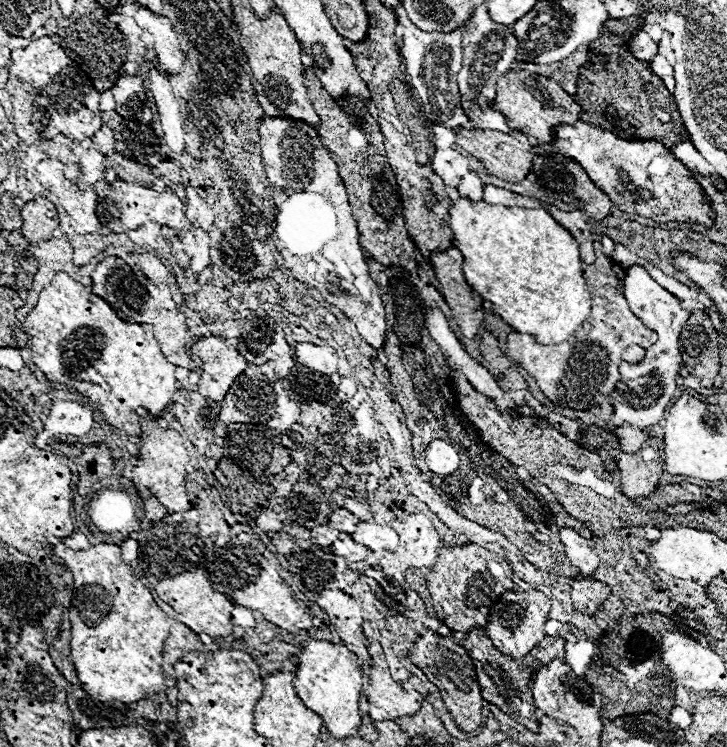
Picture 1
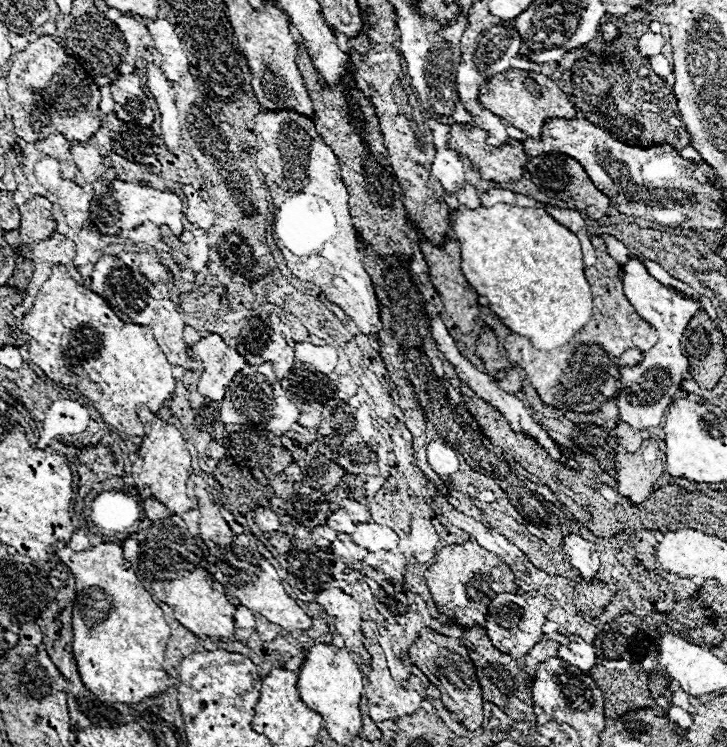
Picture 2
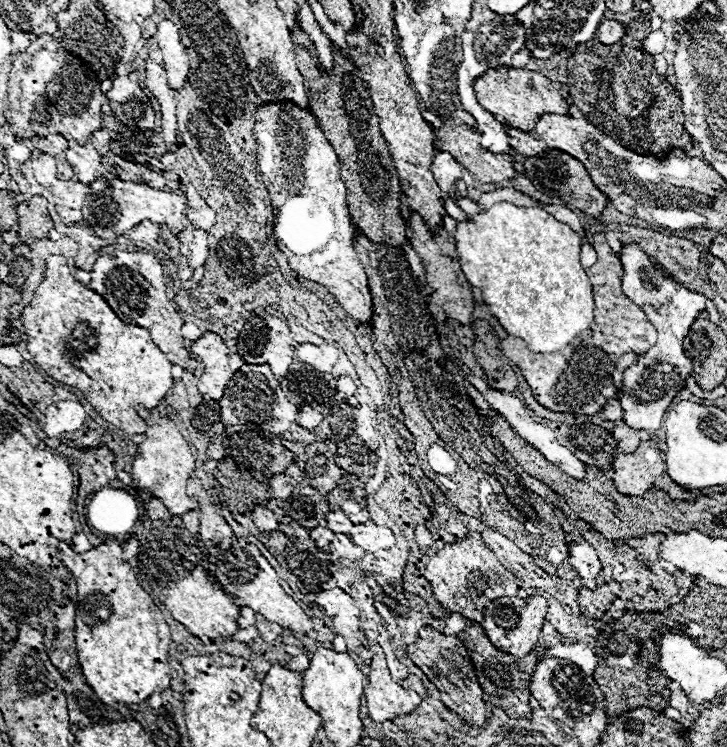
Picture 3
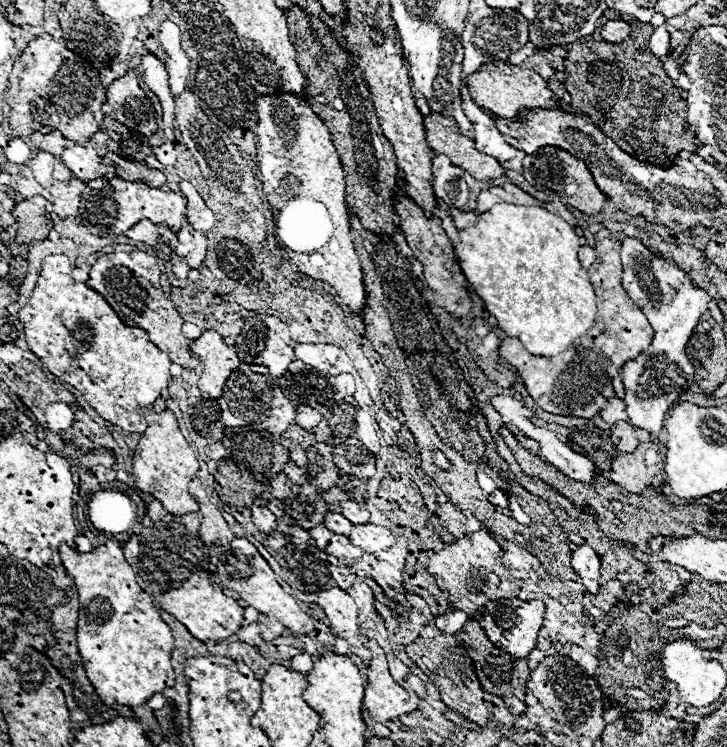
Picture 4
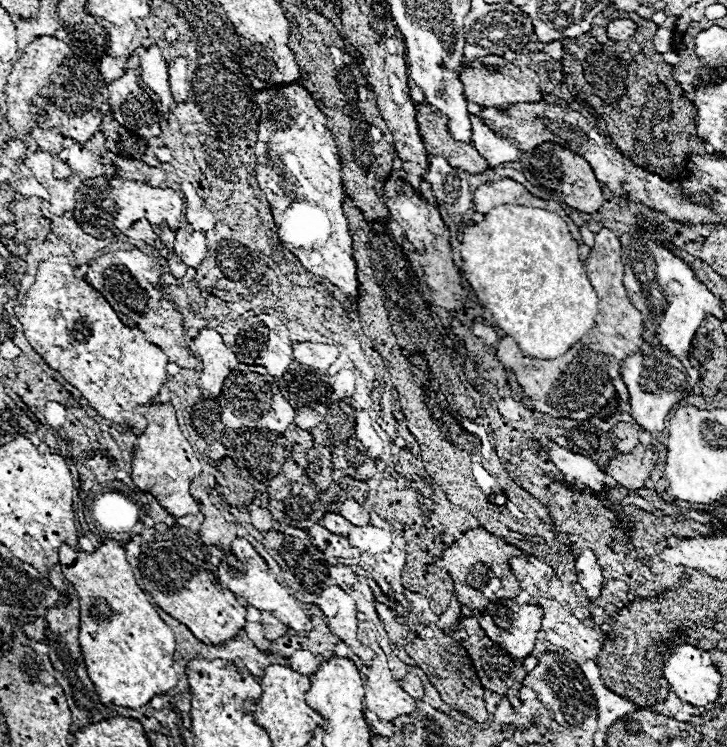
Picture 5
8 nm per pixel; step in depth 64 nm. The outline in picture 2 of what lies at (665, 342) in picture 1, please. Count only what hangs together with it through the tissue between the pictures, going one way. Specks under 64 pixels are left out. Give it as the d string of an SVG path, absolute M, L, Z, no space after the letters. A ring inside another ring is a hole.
M632 256L624 264L622 282L624 282L624 294L628 298L628 302L632 302L634 310L660 334L656 346L650 348L648 352L644 352L644 360L640 364L620 370L620 374L622 374L620 386L628 388L628 390L620 390L620 392L628 392L628 394L614 396L614 402L620 412L618 414L620 422L626 422L636 430L644 430L644 428L654 428L662 422L662 414L668 408L668 404L672 402L674 392L680 390L682 374L688 372L688 360L680 350L680 338L682 338L682 332L686 330L690 318L694 316L694 312L700 310L700 302L692 300L692 298L684 300L682 294L662 286L658 280L654 280L648 274L646 266L642 264L642 260L638 256Z

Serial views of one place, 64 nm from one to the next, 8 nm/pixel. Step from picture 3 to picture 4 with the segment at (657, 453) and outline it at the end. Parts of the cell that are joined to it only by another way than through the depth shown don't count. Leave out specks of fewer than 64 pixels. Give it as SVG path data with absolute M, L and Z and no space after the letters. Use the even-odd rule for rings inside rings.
M642 442L632 454L620 452L612 460L612 468L608 472L610 480L632 494L642 494L652 478L664 468L664 456L654 442Z

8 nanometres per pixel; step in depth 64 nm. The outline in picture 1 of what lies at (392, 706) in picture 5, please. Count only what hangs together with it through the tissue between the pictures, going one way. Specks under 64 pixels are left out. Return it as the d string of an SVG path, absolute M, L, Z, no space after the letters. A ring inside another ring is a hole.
M370 640L366 646L372 656L368 670L370 682L366 686L366 698L370 702L368 716L372 720L396 720L416 714L420 710L420 704L410 702L410 694L392 680L380 644L376 640Z

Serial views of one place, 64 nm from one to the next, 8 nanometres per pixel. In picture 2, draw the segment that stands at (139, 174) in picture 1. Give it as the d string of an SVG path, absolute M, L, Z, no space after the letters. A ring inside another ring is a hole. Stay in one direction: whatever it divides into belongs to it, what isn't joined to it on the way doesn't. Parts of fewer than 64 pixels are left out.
M108 152L108 158L112 160L112 168L116 170L118 178L124 178L126 182L144 182L146 186L156 186L158 190L166 188L166 180L152 174L148 166L138 164L138 162L130 162L130 160L118 156L116 152Z

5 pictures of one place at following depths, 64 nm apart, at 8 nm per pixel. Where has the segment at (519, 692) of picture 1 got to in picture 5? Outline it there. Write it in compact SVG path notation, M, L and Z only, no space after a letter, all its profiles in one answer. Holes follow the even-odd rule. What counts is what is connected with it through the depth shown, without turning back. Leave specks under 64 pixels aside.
M474 616L462 618L460 624L458 624L458 628L452 632L452 638L456 638L456 642L460 642L460 644L468 650L468 656L470 656L474 668L476 668L476 674L478 674L482 686L484 686L486 690L492 690L492 692L496 692L496 694L508 698L508 702L512 704L512 708L518 710L518 708L522 706L522 700L518 698L518 690L520 690L520 686L522 686L522 682L524 682L526 674L528 674L528 672L522 668L522 660L512 658L512 654L506 654L504 650L500 650L500 646L496 646L496 644L484 634L484 630L480 628L480 624L478 624L478 620L476 620Z

